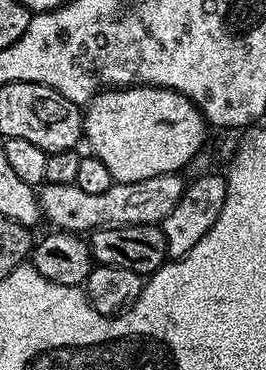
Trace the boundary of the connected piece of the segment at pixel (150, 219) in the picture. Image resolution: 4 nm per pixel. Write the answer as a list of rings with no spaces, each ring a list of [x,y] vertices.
[[[172,172],[147,178],[143,182],[114,183],[103,194],[86,194],[76,184],[45,184],[40,189],[41,215],[53,223],[54,229],[74,234],[88,234],[99,228],[126,228],[144,224],[161,225],[175,210],[184,194],[187,180],[184,175]]]

